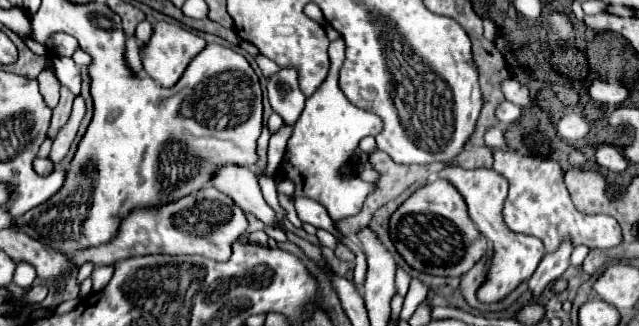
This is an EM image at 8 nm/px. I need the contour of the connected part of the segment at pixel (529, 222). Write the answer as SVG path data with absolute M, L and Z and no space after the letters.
M494 150L494 170L506 176L510 182L510 190L502 208L506 226L512 228L512 232L540 238L546 246L546 252L556 252L564 240L570 240L572 246L584 244L590 250L610 250L622 244L622 228L612 216L588 216L574 208L564 184L564 170L558 162L530 158L518 152Z

